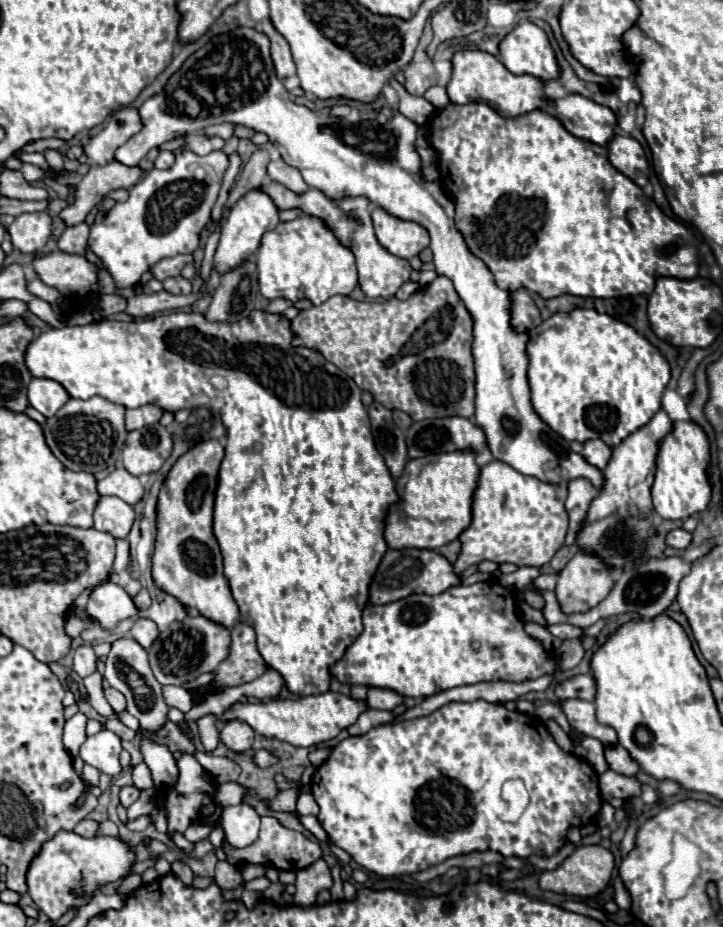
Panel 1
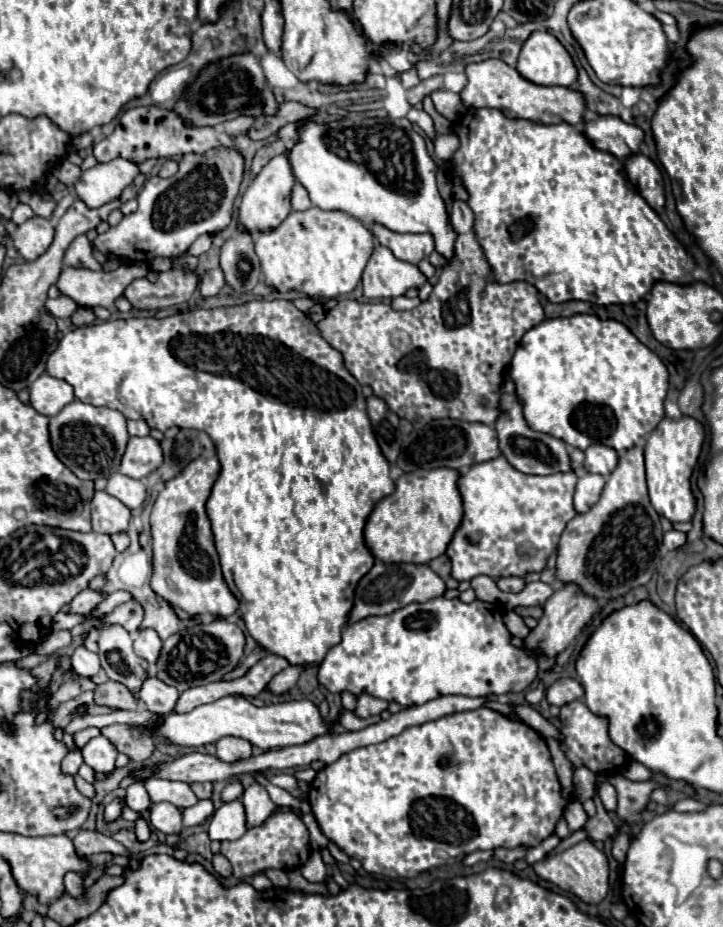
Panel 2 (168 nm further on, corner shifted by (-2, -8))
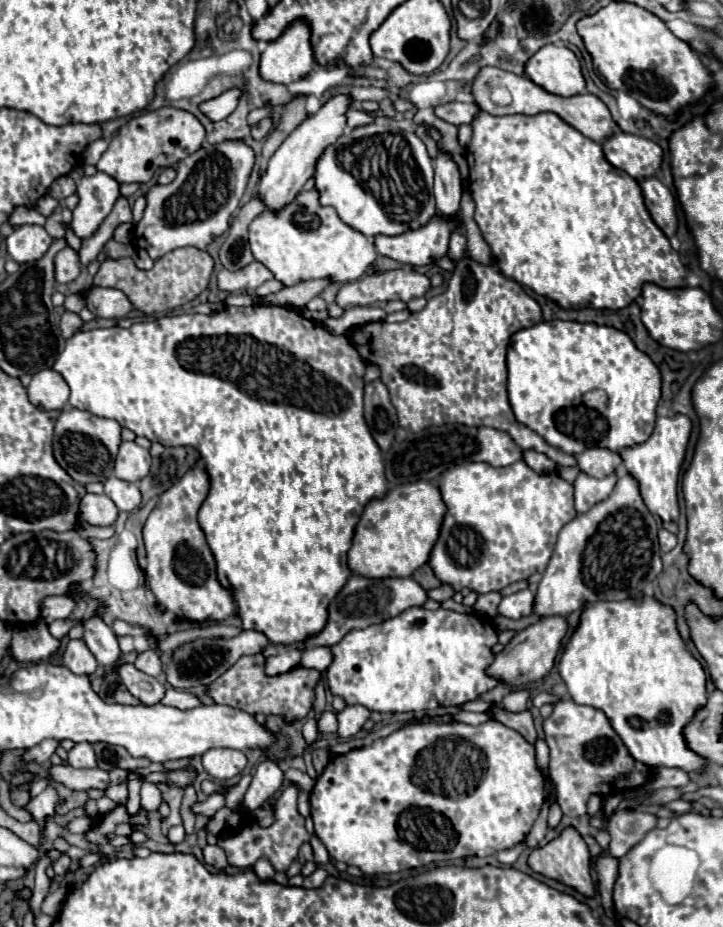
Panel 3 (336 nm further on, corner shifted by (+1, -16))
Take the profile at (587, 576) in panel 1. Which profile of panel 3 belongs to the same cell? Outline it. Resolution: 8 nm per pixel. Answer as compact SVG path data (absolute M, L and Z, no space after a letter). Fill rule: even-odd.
M565 616L539 618L535 624L517 632L513 636L513 640L505 646L505 650L495 656L495 662L489 666L489 674L497 676L497 680L501 680L503 684L511 684L511 686L521 686L521 684L527 684L533 680L541 680L555 664L555 658L561 648L561 642L567 634L567 628L569 628L569 624L567 624ZM527 646L535 646L535 648L527 648Z

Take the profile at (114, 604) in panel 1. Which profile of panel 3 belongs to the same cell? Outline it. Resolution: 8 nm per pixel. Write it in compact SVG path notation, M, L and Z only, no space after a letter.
M51 596L49 600L45 600L43 608L41 608L41 622L51 624L53 620L59 618L69 618L71 612L75 610L77 602L71 596Z

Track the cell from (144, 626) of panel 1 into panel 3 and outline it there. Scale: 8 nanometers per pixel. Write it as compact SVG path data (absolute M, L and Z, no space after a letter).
M147 648L147 650L143 650L143 652L137 654L137 658L135 658L135 668L141 670L141 672L145 672L145 674L149 674L149 676L159 676L161 670L163 670L159 656L157 656L155 650L151 650L151 648Z

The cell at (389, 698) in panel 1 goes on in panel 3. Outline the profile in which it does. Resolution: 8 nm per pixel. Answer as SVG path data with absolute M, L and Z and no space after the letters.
M359 704L347 706L343 712L337 714L337 720L339 720L339 730L337 730L337 734L339 734L341 738L351 738L351 736L355 736L355 734L363 728L363 724L365 724L365 720L367 720L369 716L371 716L371 712L369 712L365 706L359 706Z

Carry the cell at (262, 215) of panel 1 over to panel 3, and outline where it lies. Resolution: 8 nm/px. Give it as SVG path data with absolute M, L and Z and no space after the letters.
M347 96L331 98L325 106L321 106L321 110L313 118L307 118L303 124L299 124L287 136L287 140L279 146L279 150L271 156L271 160L267 162L265 174L257 182L257 196L269 210L279 212L295 200L295 196L301 192L305 182L313 176L313 164L317 162L317 156L321 156L321 152L343 134L343 130L347 126L345 112L347 112L349 104L351 102Z

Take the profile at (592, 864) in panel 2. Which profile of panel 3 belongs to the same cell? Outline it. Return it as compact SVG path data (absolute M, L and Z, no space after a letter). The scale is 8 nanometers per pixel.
M565 828L559 834L559 838L551 840L547 846L531 850L529 868L533 872L545 876L545 878L551 878L551 880L557 880L565 886L575 888L585 898L595 896L595 884L593 884L593 878L591 878L591 854L589 854L589 848L587 848L585 840L579 836L579 832L575 828Z

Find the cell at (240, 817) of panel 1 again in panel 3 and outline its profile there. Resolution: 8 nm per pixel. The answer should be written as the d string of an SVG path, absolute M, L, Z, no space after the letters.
M263 760L253 776L253 782L249 786L249 790L245 792L245 800L243 806L247 810L257 810L263 806L263 802L267 798L271 798L283 784L283 772L279 770L279 766L273 760Z

